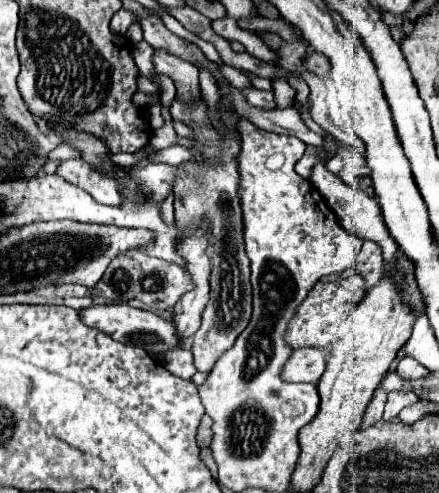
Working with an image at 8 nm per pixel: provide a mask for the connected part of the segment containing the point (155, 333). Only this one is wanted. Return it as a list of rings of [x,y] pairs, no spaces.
[[[127,303],[93,305],[87,309],[81,309],[79,315],[87,327],[105,331],[111,339],[115,339],[119,343],[127,343],[127,345],[135,345],[135,347],[143,347],[143,349],[151,349],[151,351],[161,351],[161,353],[167,353],[169,349],[175,349],[175,347],[183,347],[183,345],[179,345],[179,339],[175,335],[175,325],[171,321],[167,321],[151,311],[135,309]]]

